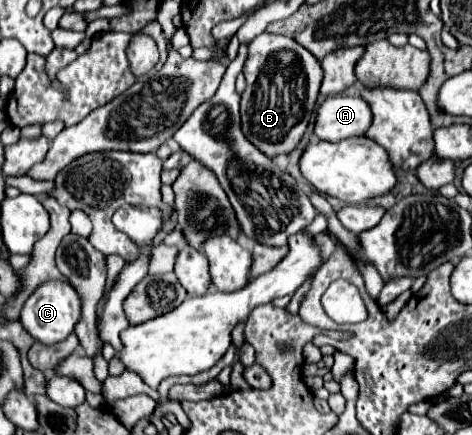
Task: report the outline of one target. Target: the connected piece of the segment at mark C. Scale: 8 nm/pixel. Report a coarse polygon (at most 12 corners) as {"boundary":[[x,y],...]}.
{"boundary":[[45,281],[19,321],[45,345],[63,341],[81,317],[65,281]]}

